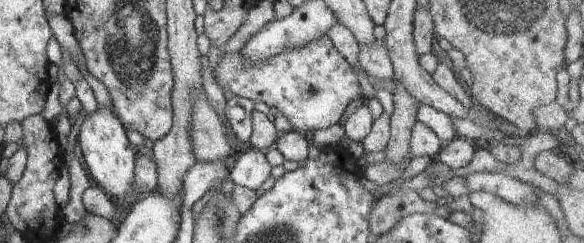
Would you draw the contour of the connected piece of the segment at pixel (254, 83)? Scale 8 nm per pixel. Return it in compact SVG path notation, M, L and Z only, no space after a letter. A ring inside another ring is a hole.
M326 35L301 47L285 49L256 65L246 65L241 50L228 53L221 56L213 72L220 88L253 102L264 102L272 112L282 114L298 133L338 124L345 106L362 98L355 72Z

